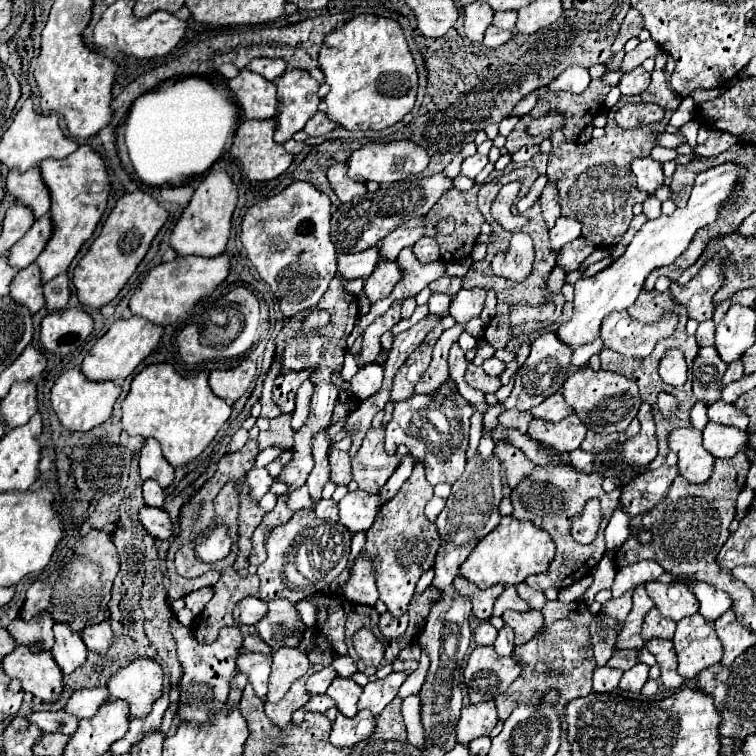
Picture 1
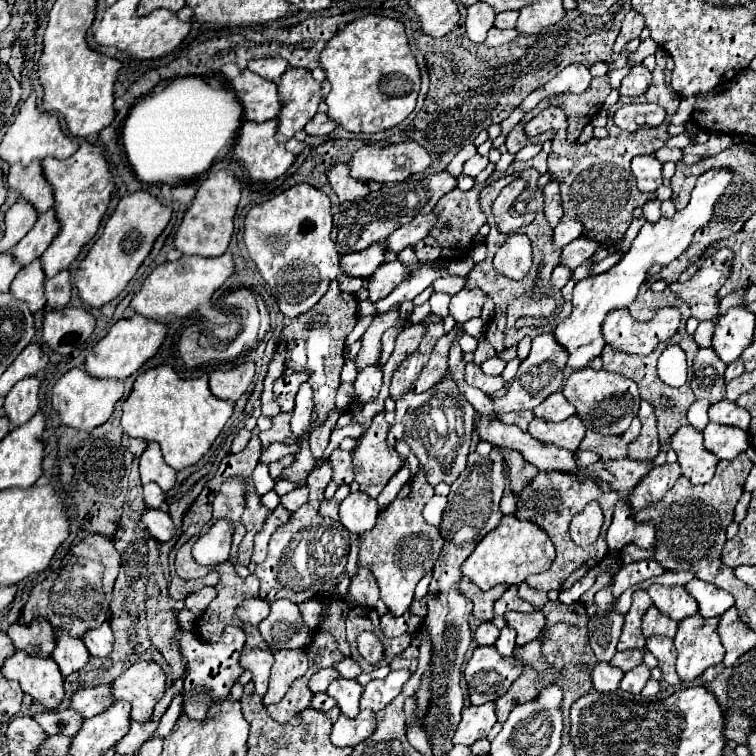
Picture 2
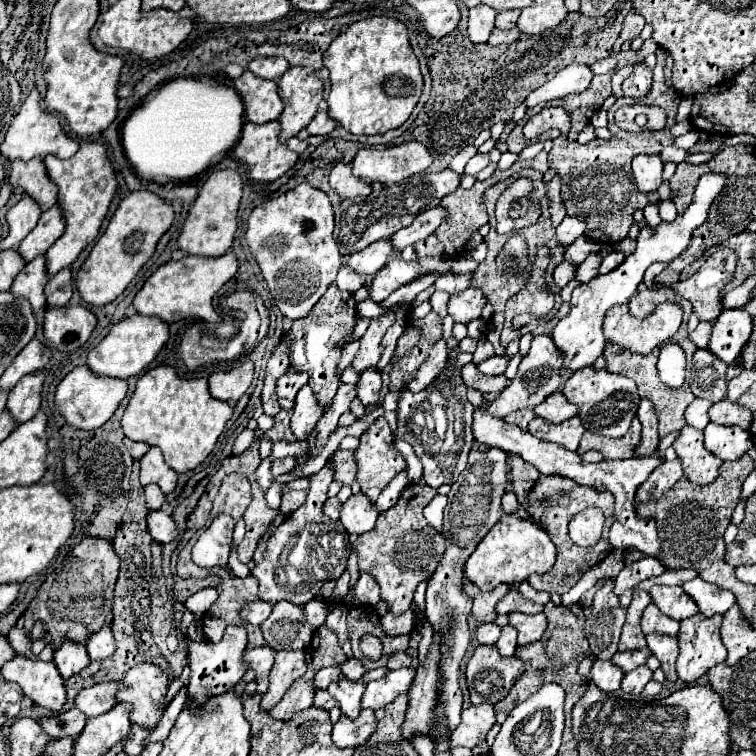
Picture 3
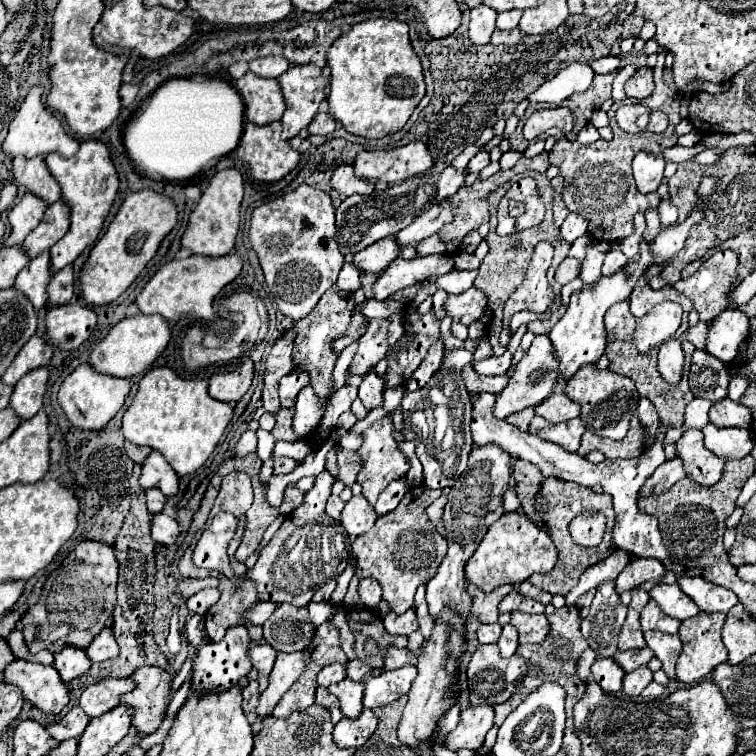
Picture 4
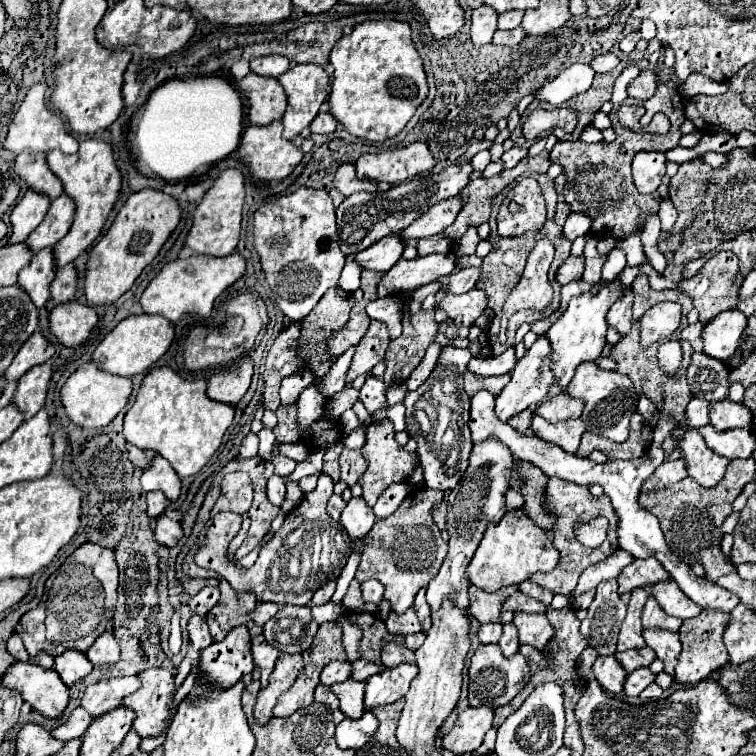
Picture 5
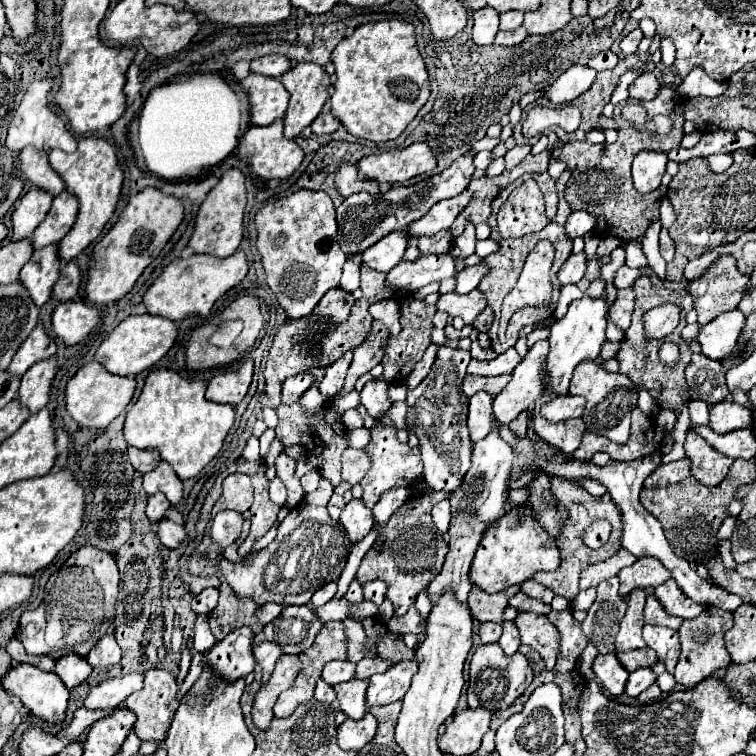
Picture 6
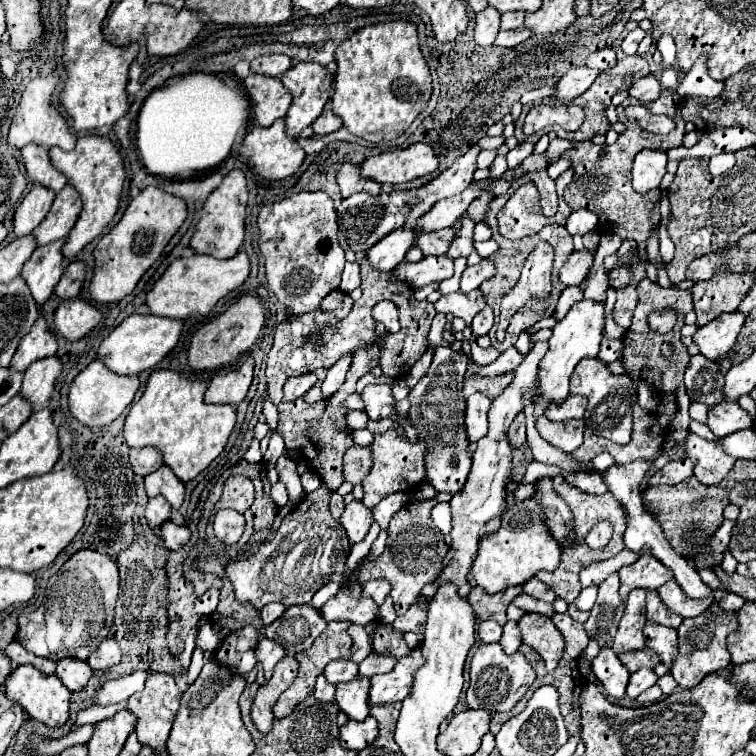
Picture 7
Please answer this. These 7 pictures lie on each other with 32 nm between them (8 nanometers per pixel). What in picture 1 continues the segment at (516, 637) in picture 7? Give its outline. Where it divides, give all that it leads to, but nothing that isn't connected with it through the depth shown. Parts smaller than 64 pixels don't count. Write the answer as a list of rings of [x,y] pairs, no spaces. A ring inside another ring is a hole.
[[[504,626],[494,642],[494,648],[500,656],[510,656],[514,650],[514,630],[510,626]]]

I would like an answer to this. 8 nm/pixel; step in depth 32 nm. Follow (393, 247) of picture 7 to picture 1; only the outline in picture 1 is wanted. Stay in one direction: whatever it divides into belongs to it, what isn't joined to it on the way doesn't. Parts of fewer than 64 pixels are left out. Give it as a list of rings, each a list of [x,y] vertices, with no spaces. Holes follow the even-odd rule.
[[[376,246],[364,250],[360,254],[342,254],[342,256],[338,256],[340,276],[346,280],[354,280],[354,278],[366,280],[374,272],[378,262],[382,262],[382,256]]]

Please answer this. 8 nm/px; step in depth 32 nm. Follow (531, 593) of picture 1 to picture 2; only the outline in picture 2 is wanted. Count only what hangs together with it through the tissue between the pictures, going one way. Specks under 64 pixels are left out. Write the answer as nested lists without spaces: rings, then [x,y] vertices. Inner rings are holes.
[[[522,582],[522,584],[518,586],[518,594],[520,594],[520,598],[524,598],[526,602],[536,604],[536,606],[540,606],[540,608],[548,602],[548,594],[546,594],[546,592],[534,590],[534,588],[530,588],[526,582]]]

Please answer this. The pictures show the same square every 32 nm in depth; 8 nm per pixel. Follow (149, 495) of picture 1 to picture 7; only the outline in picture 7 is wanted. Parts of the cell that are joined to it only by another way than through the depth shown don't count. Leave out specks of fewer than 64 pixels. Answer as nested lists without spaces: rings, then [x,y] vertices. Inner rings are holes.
[[[156,496],[156,500],[150,500],[148,506],[146,506],[146,520],[148,520],[148,526],[152,530],[160,528],[164,522],[170,520],[170,504],[162,498],[162,496]]]

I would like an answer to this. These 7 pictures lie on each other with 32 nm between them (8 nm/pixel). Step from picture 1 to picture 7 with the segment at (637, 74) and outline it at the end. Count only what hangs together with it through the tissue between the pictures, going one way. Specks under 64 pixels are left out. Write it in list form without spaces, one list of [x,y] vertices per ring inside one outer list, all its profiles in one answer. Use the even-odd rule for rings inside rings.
[[[652,74],[636,80],[636,84],[632,84],[632,88],[630,88],[630,96],[640,100],[642,104],[654,102],[660,96],[660,92],[662,92],[662,86],[660,86],[658,78]]]

